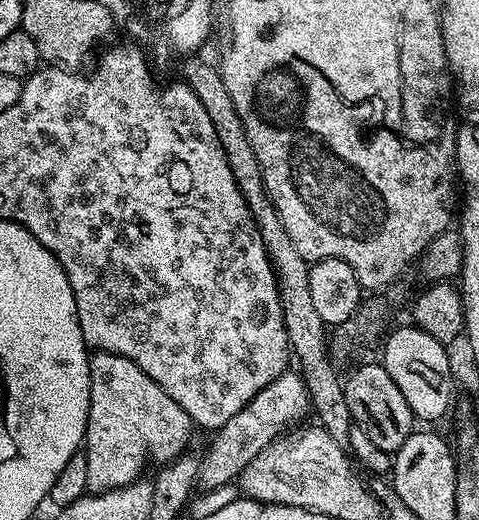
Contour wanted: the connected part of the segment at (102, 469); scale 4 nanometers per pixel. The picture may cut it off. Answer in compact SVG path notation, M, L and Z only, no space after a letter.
M94 351L89 358L89 421L85 431L83 451L87 458L87 489L90 493L110 492L122 488L138 479L145 468L145 456L157 460L158 465L167 464L175 457L182 455L189 444L189 435L195 432L191 417L175 402L175 398L167 398L159 386L131 358L123 358L119 354Z

